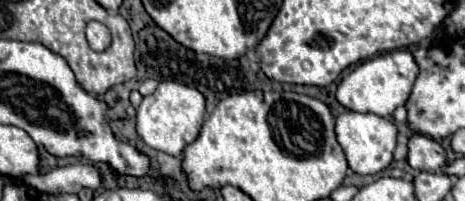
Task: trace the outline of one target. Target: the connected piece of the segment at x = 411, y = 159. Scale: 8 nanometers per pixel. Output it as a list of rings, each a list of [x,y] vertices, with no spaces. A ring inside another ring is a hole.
[[[414,134],[408,142],[408,164],[418,170],[436,172],[448,164],[448,156],[436,140],[422,134]]]

